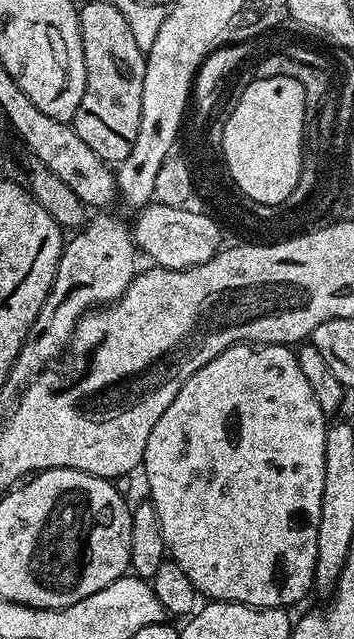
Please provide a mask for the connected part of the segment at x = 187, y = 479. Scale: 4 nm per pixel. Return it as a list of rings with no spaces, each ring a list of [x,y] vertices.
[[[234,344],[229,346],[229,350],[225,350],[221,354],[217,354],[217,358],[213,358],[213,362],[205,362],[205,366],[201,366],[201,370],[197,370],[197,374],[193,374],[193,378],[189,378],[189,382],[185,382],[185,386],[181,386],[181,390],[177,394],[177,398],[173,398],[173,402],[169,402],[169,410],[165,410],[165,414],[161,414],[161,418],[157,418],[157,426],[153,426],[153,434],[149,434],[149,442],[145,442],[145,454],[143,455],[143,463],[141,472],[147,475],[147,488],[151,491],[149,503],[157,510],[157,518],[161,522],[161,534],[165,538],[165,546],[169,553],[170,559],[175,561],[177,566],[181,566],[181,570],[185,570],[185,574],[189,574],[189,582],[193,582],[196,593],[203,592],[215,602],[226,602],[228,604],[247,604],[250,608],[287,608],[295,604],[298,600],[303,600],[313,588],[315,578],[315,563],[317,562],[317,526],[321,526],[321,490],[325,486],[325,434],[327,433],[328,417],[321,410],[321,406],[317,406],[317,394],[313,394],[305,374],[301,371],[298,355],[288,345],[285,344]]]

